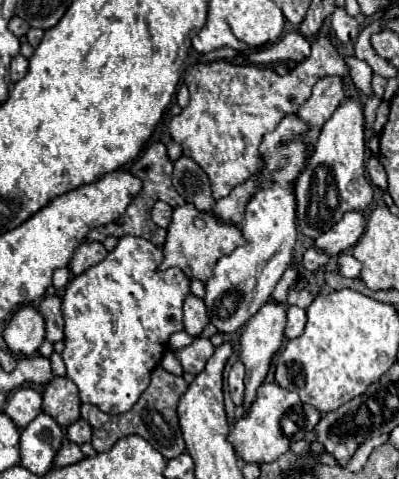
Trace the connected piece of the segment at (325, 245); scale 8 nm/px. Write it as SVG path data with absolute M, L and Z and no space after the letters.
M349 211L325 235L315 239L315 247L319 247L321 251L329 253L331 257L337 257L343 251L351 249L359 241L359 237L363 235L365 227L367 227L365 217L359 211Z

